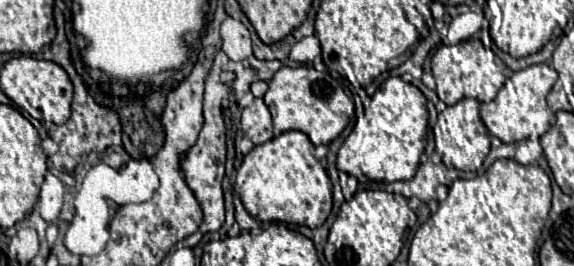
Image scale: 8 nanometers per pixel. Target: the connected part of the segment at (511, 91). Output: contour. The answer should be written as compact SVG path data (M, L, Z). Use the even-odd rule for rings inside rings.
M531 65L527 69L515 71L489 103L481 103L481 119L487 125L489 133L499 137L503 143L515 143L523 139L539 139L549 131L555 121L555 113L547 107L545 97L557 81L557 71L549 65Z

